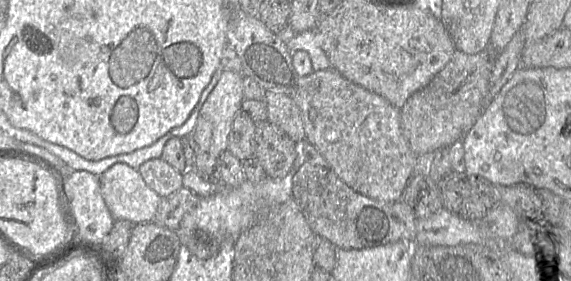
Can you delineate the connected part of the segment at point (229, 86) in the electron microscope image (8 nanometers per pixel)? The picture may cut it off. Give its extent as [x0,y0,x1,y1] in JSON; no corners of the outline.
[192,69,244,157]

